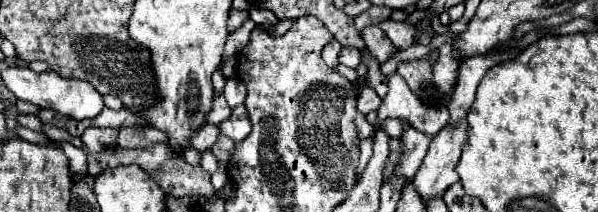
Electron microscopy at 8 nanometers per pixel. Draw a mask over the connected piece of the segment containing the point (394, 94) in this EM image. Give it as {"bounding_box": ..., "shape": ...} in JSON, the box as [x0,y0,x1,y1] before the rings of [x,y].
{"bounding_box":[375,74,450,136],"shape":[[[400,74],[388,78],[388,94],[378,108],[378,120],[375,126],[386,118],[406,118],[410,126],[426,136],[434,136],[446,126],[450,114],[446,106],[422,106],[422,102],[412,94]]]}

